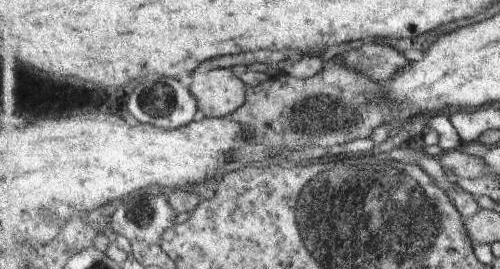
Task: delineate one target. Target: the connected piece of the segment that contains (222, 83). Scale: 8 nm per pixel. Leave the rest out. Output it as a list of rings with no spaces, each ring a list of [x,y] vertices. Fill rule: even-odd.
[[[230,68],[193,72],[192,78],[189,89],[205,117],[231,117],[246,103],[247,85]]]

